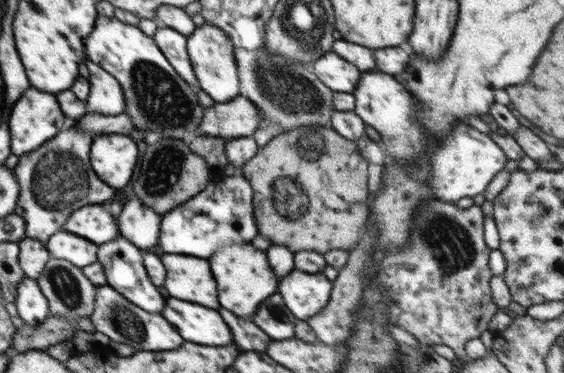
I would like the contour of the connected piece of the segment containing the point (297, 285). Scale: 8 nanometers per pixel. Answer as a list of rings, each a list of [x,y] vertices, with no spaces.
[[[293,272],[280,279],[278,292],[296,319],[315,316],[326,307],[332,291],[331,281],[323,273]]]

